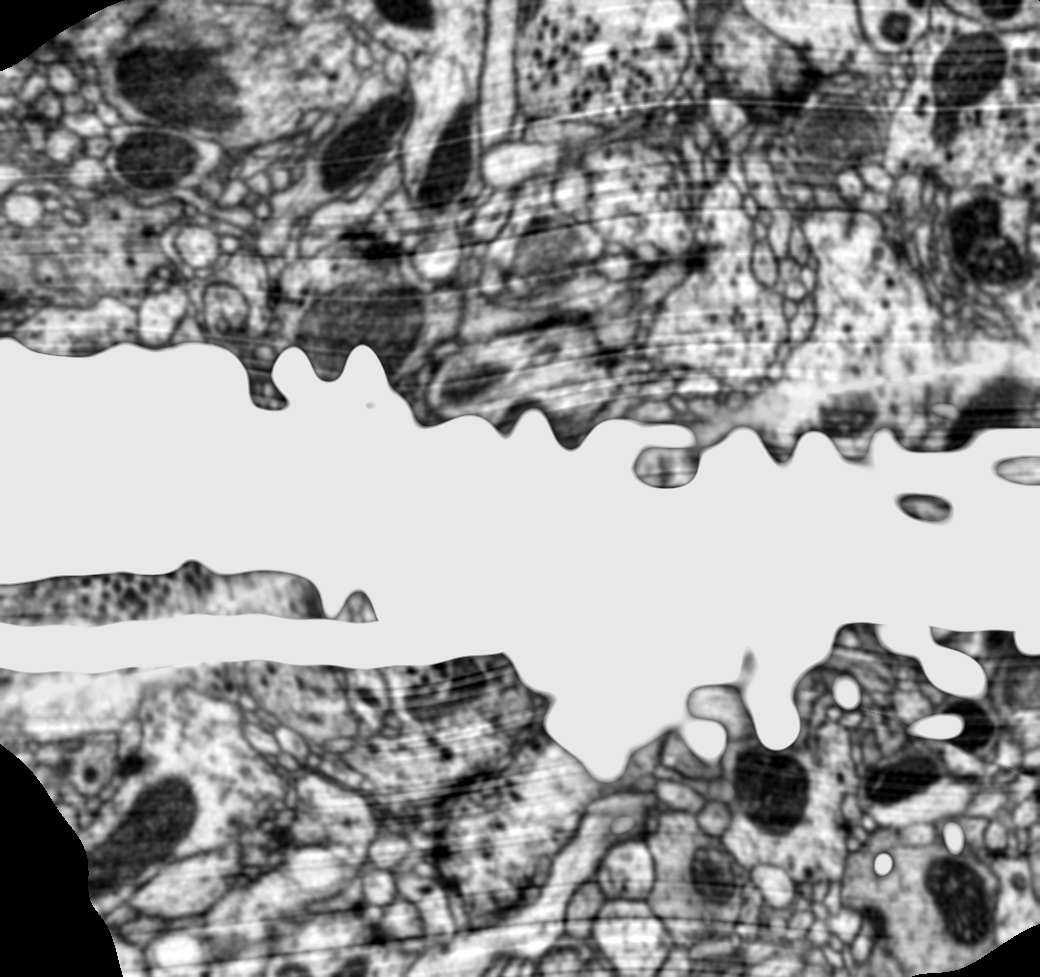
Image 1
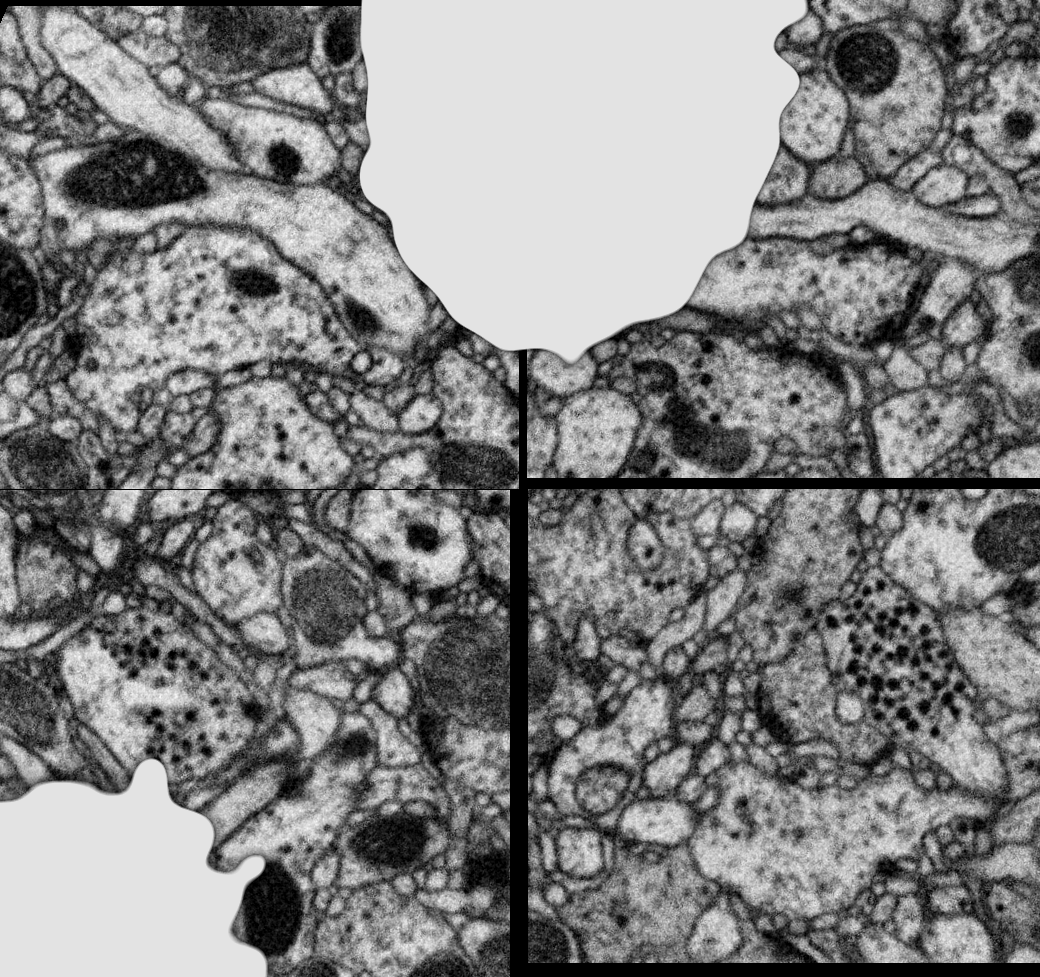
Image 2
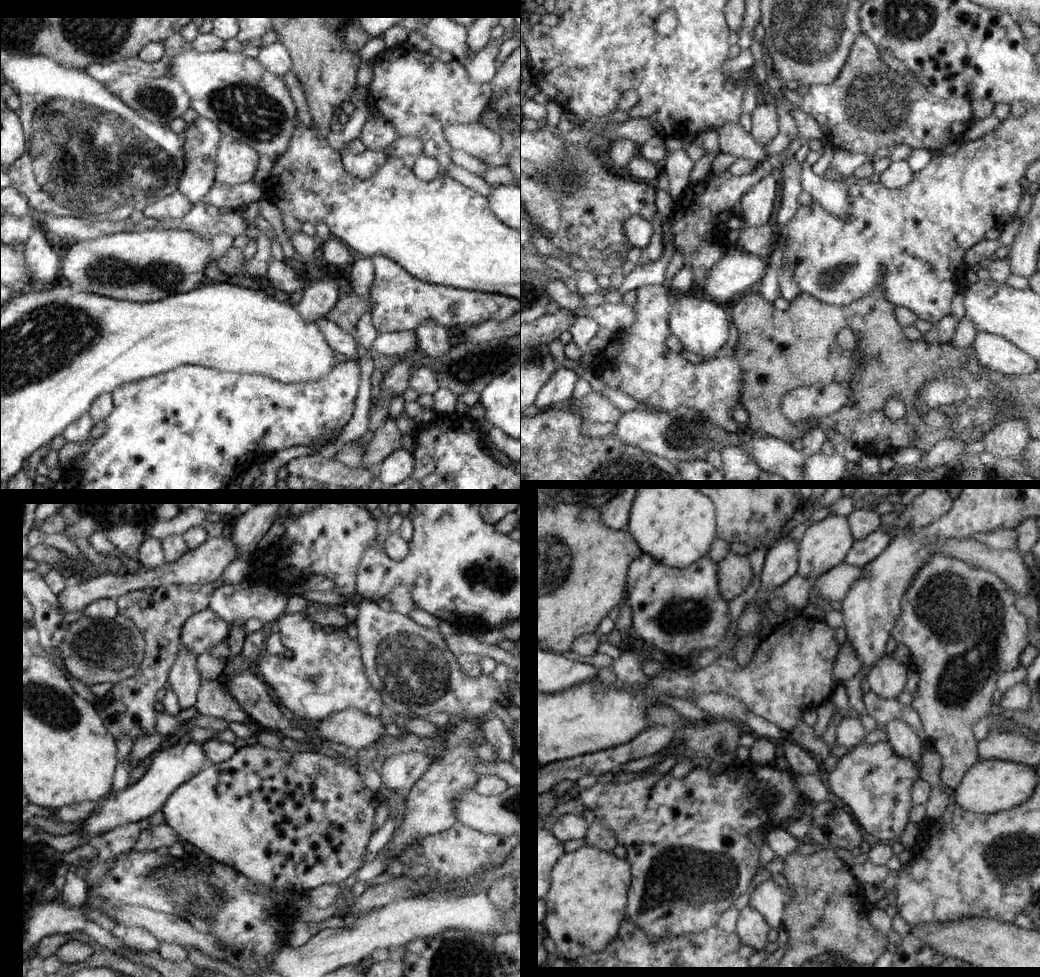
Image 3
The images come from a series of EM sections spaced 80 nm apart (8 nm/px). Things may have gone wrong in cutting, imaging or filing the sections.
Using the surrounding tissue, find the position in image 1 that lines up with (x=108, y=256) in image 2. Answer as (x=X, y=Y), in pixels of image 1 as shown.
(x=938, y=350)

